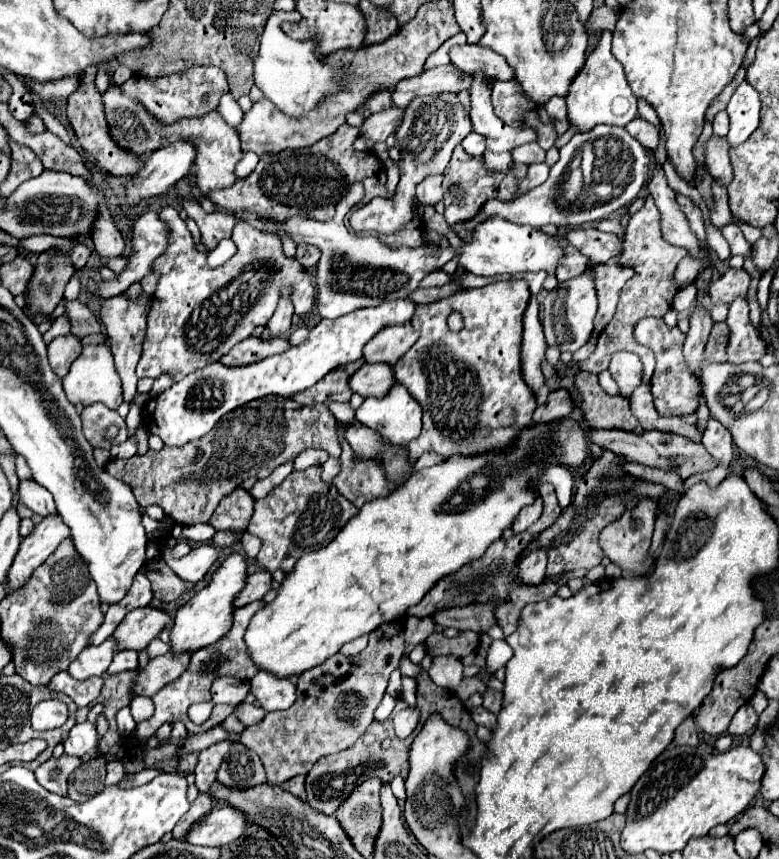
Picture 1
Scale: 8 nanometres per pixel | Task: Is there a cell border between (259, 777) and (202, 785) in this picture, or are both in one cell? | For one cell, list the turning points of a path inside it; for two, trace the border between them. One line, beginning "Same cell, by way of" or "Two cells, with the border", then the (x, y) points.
Two cells, with the border (216, 780), (217, 771), (219, 770), (221, 763), (223, 762), (223, 757), (231, 748), (233, 742)

